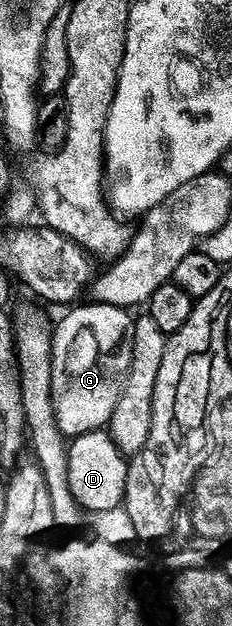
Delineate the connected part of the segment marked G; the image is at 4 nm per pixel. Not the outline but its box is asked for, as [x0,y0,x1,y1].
[50,303,133,439]

